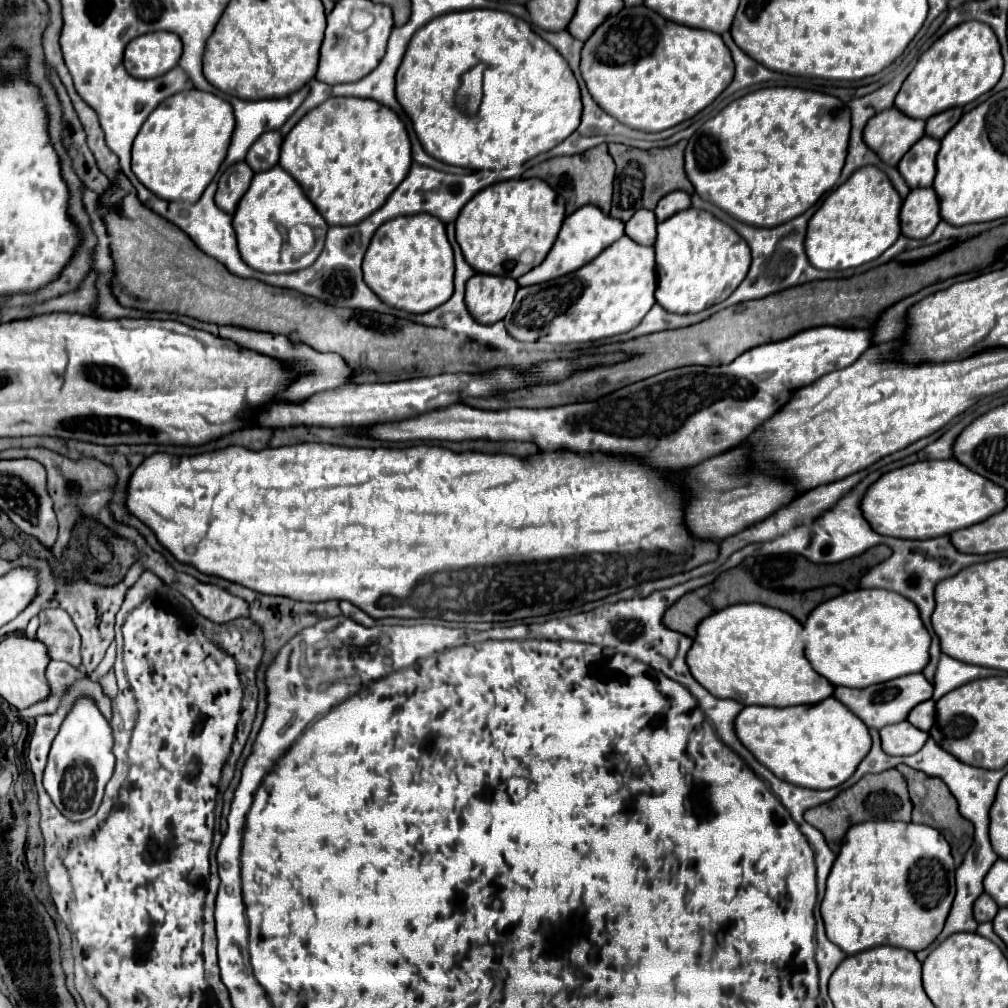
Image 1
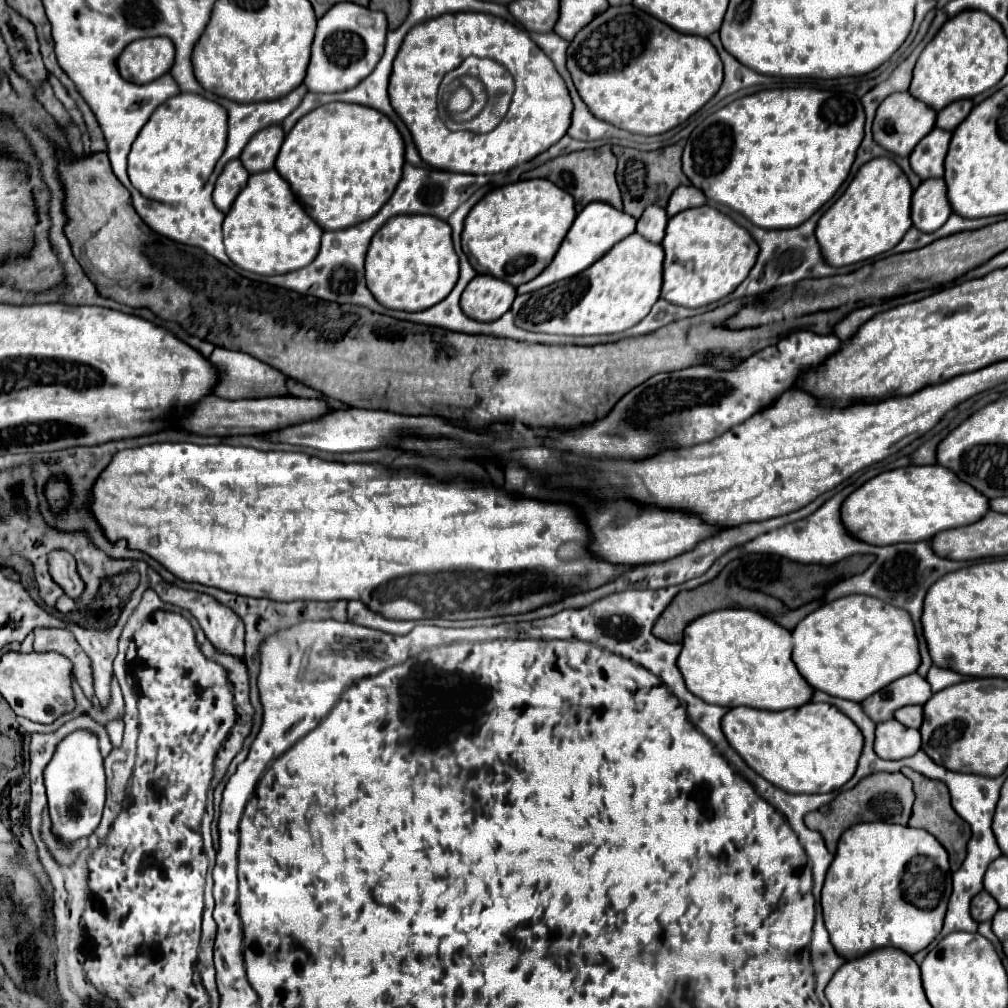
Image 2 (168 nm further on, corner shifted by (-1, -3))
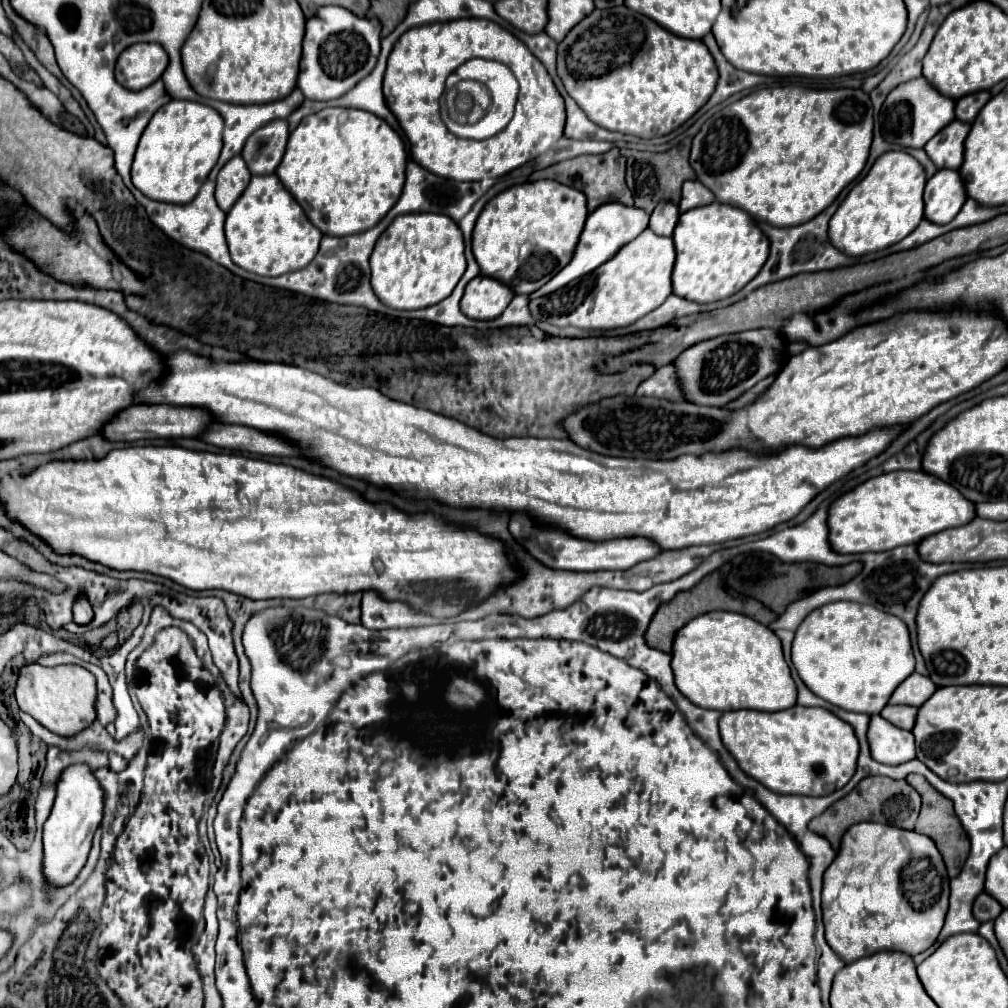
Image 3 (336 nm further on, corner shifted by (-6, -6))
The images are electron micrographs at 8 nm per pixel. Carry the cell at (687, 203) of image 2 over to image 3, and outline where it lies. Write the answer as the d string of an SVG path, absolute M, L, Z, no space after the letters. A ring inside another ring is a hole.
M690 180L690 182L684 182L682 186L682 200L678 204L680 212L686 212L686 210L692 210L692 208L698 208L698 206L706 206L706 204L712 204L714 202L714 194L702 186L698 180Z

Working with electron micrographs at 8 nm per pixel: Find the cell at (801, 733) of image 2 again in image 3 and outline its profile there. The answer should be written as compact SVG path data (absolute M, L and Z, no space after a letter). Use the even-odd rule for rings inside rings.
M792 706L782 712L758 712L758 710L732 710L724 712L720 718L720 736L724 746L736 758L738 766L762 782L766 788L778 794L802 794L802 796L826 796L840 790L850 782L856 772L858 760L858 738L854 738L854 728L826 708L806 708Z

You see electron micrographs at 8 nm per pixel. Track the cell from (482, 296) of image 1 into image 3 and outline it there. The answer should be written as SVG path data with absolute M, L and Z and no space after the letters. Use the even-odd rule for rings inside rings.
M476 276L468 282L460 308L468 318L494 320L506 310L512 298L514 290L504 282L498 282L488 276Z

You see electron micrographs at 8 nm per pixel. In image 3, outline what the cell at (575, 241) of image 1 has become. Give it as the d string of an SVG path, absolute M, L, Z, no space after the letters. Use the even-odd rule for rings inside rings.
M608 202L608 204L602 204L598 206L586 220L584 224L584 230L580 234L580 240L576 244L576 250L574 250L574 256L572 256L572 262L566 264L550 282L546 282L542 288L538 288L532 298L538 298L538 296L546 296L562 286L566 286L568 282L572 282L574 278L578 276L584 276L592 270L596 270L600 264L608 262L624 244L632 242L642 230L648 228L648 214L644 210L638 210L638 208L630 208L630 206L624 206L620 202Z

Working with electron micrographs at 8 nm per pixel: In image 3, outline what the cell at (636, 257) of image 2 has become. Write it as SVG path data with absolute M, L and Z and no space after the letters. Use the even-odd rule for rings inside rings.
M646 228L634 242L626 244L614 258L610 258L606 264L598 266L590 274L572 280L568 286L552 292L550 296L542 296L536 300L530 300L528 308L534 316L534 320L544 320L554 326L576 326L576 328L596 328L596 330L610 330L620 326L630 326L638 318L646 316L648 312L656 310L670 294L672 294L672 268L674 268L676 252L672 238L656 236L650 228Z

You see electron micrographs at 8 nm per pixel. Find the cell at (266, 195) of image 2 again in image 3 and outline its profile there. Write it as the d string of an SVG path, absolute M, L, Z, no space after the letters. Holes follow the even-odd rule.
M276 174L252 176L244 194L226 214L224 230L232 262L260 276L282 276L306 268L314 260L322 238L322 232L312 226Z

